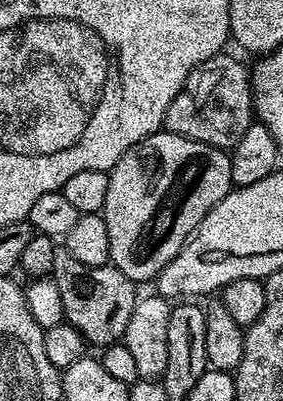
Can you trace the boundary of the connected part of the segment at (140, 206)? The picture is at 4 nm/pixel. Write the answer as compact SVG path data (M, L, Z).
M164 129L148 135L142 143L136 143L109 172L107 201L104 216L107 237L111 241L109 263L118 267L129 279L156 280L160 271L181 252L183 245L193 236L193 230L234 190L229 155L220 147L212 147L203 141L191 141Z

